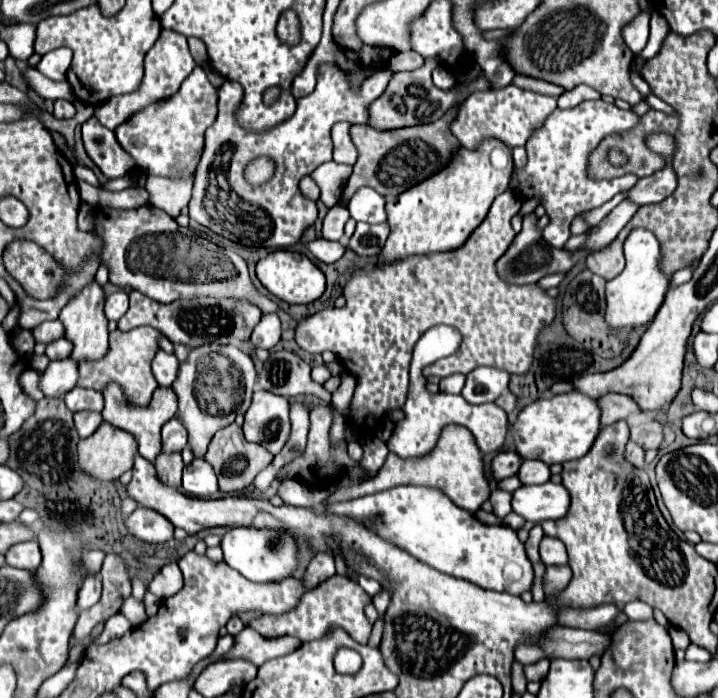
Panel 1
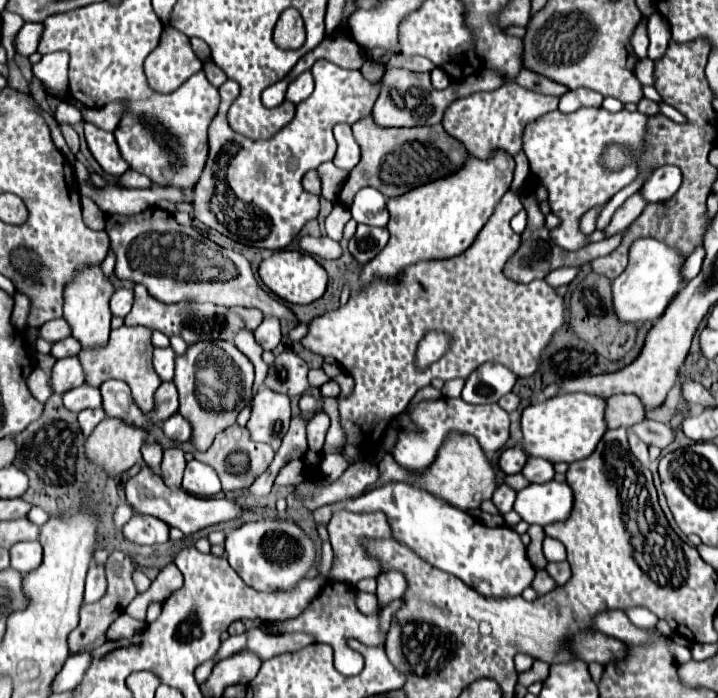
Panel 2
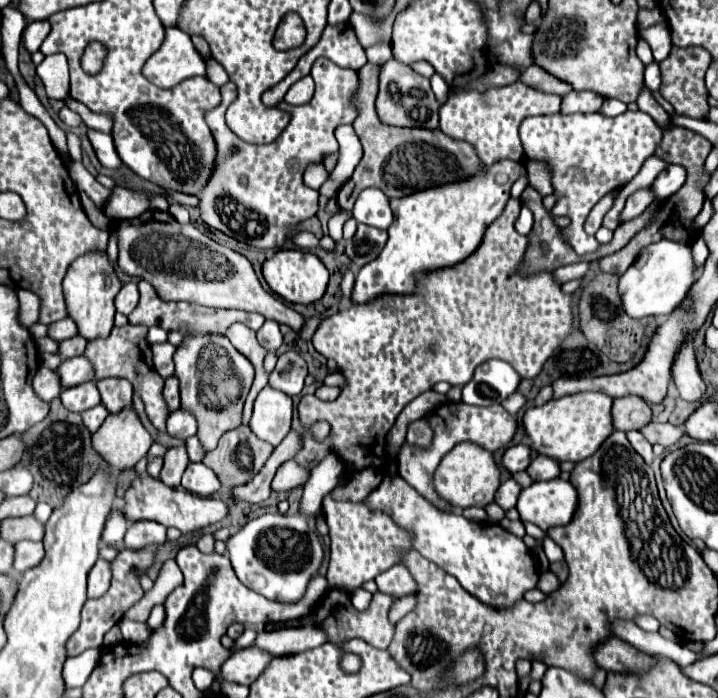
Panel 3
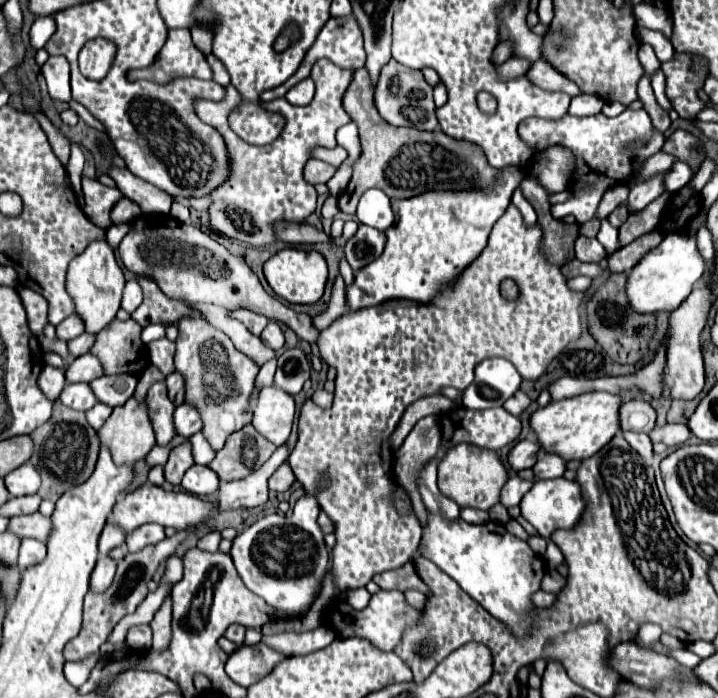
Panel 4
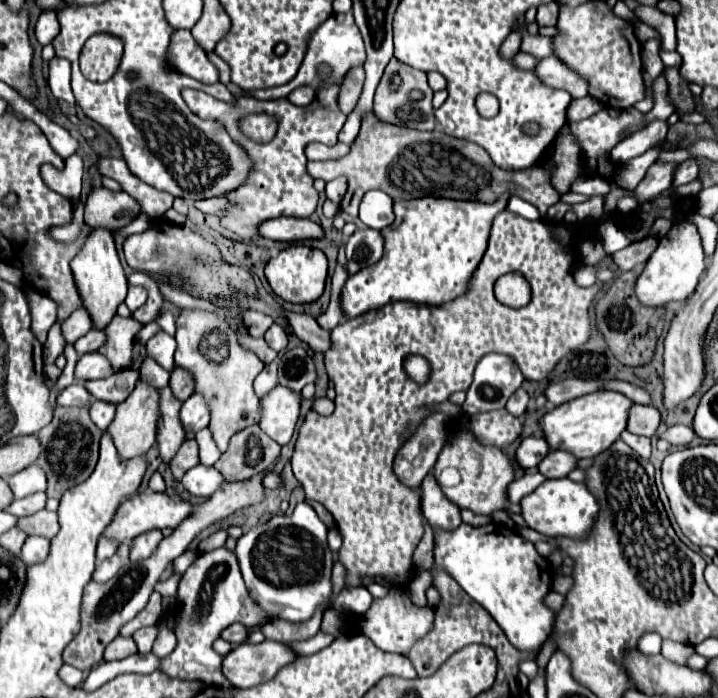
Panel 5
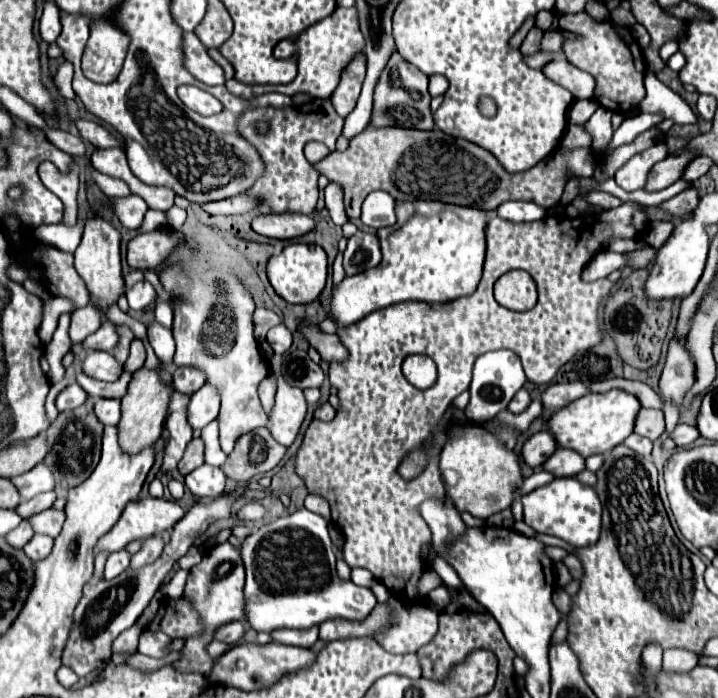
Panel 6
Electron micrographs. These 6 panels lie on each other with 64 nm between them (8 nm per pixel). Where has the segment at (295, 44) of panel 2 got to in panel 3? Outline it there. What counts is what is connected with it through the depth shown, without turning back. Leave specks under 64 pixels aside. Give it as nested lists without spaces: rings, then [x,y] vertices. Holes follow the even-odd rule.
[[[286,14],[284,20],[280,22],[276,36],[274,36],[273,45],[276,50],[286,51],[290,48],[296,48],[304,42],[306,30],[298,14]]]

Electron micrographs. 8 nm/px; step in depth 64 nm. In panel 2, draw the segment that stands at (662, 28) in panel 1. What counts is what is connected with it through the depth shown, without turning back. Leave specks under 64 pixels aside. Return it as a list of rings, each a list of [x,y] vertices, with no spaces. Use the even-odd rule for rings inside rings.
[[[654,12],[648,18],[648,38],[650,38],[648,58],[660,60],[666,54],[668,44],[670,44],[670,28],[668,28],[668,22],[664,20],[664,16]]]

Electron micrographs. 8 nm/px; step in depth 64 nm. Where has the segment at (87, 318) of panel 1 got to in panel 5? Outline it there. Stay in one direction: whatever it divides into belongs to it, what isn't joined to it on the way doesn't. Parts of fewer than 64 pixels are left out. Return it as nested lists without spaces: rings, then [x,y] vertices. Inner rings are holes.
[[[92,228],[86,236],[84,246],[70,262],[70,268],[74,274],[76,286],[80,288],[84,308],[88,308],[88,312],[92,312],[92,316],[96,320],[96,328],[108,326],[108,322],[116,314],[118,304],[124,302],[126,290],[128,290],[128,282],[126,282],[126,276],[124,276],[124,270],[122,270],[118,252],[116,252],[114,234],[108,228]]]

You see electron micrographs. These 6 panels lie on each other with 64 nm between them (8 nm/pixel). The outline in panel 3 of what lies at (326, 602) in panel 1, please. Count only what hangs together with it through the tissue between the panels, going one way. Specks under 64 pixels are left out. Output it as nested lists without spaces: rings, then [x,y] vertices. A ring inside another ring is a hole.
[[[328,590],[326,598],[320,602],[320,606],[314,610],[314,614],[310,616],[310,624],[318,624],[320,628],[324,628],[324,632],[328,632],[328,640],[334,644],[342,644],[344,640],[350,638],[362,638],[368,644],[386,650],[394,638],[394,624],[388,620],[388,612],[392,608],[392,604],[396,602],[394,596],[386,596],[382,592],[376,592],[370,606],[365,611],[358,611],[352,608],[350,604],[350,596],[346,592],[338,592],[338,590]]]

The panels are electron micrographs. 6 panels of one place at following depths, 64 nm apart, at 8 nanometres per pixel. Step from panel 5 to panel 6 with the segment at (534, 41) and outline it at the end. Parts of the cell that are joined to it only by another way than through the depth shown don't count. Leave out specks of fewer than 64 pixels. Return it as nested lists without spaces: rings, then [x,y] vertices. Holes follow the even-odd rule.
[[[544,34],[542,50],[546,50],[546,52],[560,52],[564,40],[566,40],[564,34]]]

